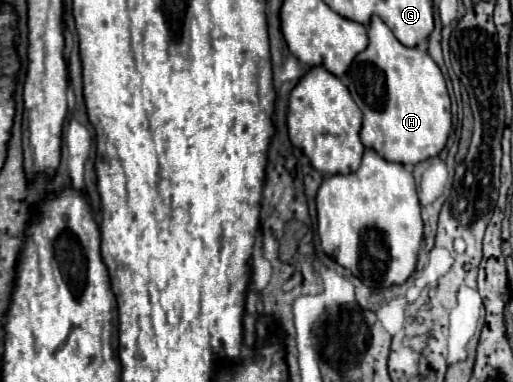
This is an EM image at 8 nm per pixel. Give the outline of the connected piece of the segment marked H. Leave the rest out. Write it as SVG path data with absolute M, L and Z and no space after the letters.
M372 17L368 37L368 47L342 77L364 115L360 131L364 147L402 165L418 165L436 157L446 147L452 131L450 97L440 67L424 49L404 47L380 17Z

